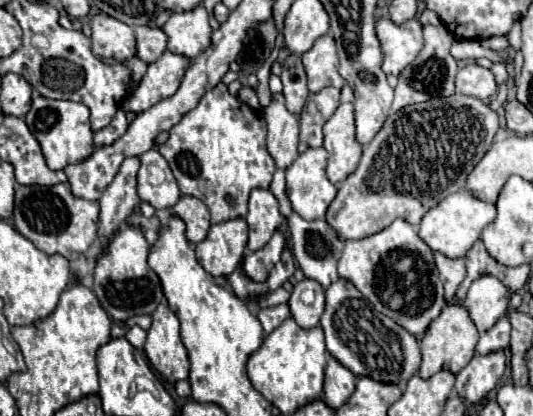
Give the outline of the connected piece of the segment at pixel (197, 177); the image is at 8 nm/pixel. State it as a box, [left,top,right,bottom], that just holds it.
[156,83,276,223]

